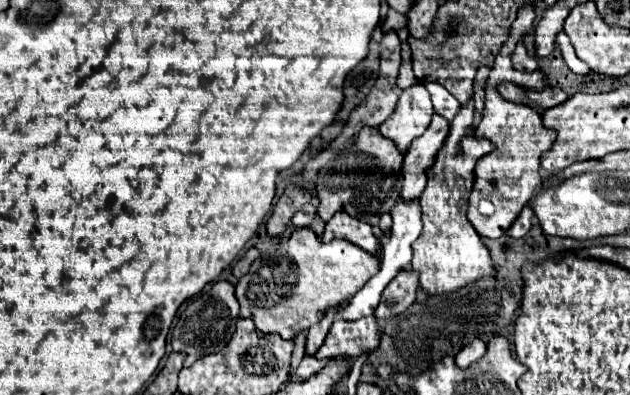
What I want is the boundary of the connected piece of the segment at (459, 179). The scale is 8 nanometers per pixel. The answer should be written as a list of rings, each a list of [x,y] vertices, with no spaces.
[[[468,101],[452,119],[450,135],[444,147],[438,151],[434,165],[428,169],[428,185],[420,195],[424,229],[412,245],[412,269],[420,275],[420,287],[426,291],[426,295],[452,293],[454,289],[472,285],[482,277],[496,275],[488,247],[480,241],[480,235],[466,219],[468,197],[474,181],[474,165],[480,157],[494,149],[488,139],[476,139],[472,135],[472,117],[474,103]]]

